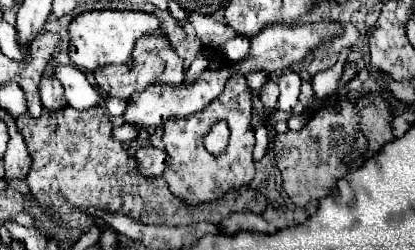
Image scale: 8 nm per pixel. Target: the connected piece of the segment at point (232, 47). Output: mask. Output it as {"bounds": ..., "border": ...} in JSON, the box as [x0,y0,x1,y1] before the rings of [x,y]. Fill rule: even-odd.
{"bounds":[221,37,249,62],"border":[[[233,37],[231,41],[227,41],[221,46],[221,52],[227,59],[233,62],[245,59],[249,53],[249,39],[245,37]]]}

